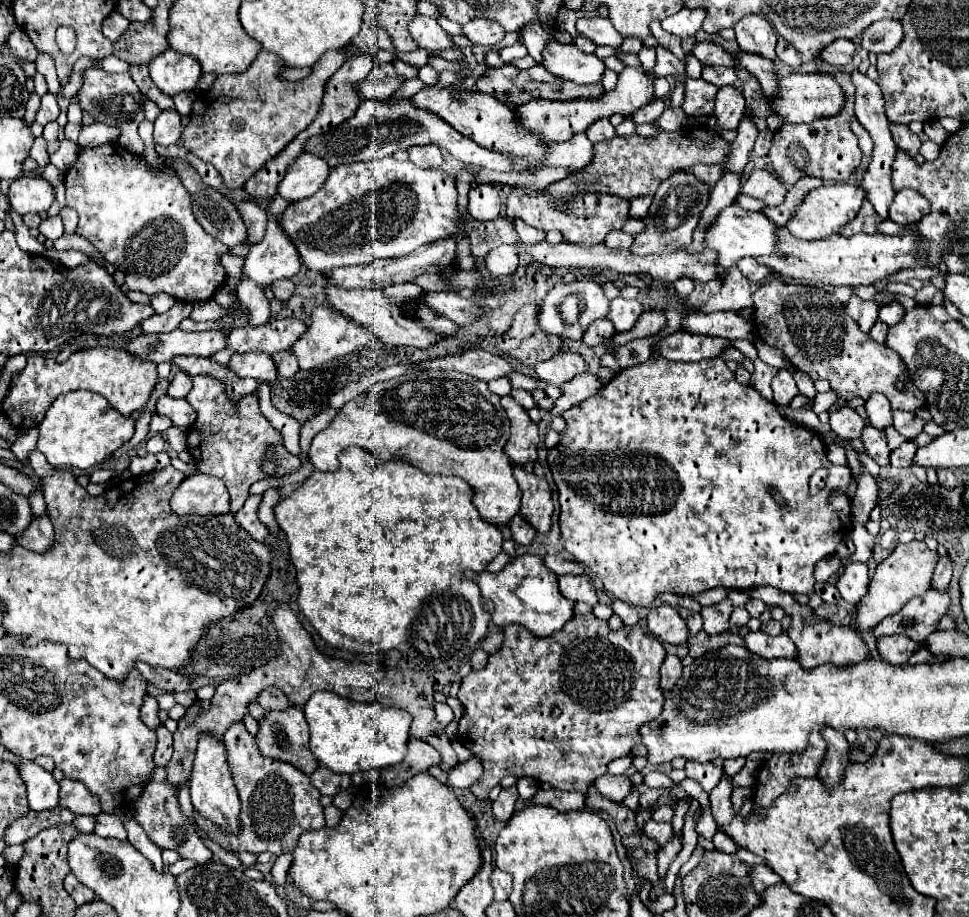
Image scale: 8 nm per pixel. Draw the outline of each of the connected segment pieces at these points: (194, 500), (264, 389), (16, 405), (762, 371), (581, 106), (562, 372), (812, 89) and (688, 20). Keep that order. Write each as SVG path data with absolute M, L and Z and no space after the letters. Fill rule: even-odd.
M195 472L187 476L171 498L175 514L227 514L229 492L223 480Z
M267 383L258 386L259 405L261 412L269 420L271 425L280 430L287 451L295 456L300 456L299 435L301 425L297 420L277 410L271 401L270 387Z
M97 346L79 350L71 354L71 358L63 364L57 364L53 358L31 356L27 360L27 368L17 376L13 376L9 396L3 402L3 410L13 426L33 428L41 424L45 412L59 394L67 394L73 390L91 390L103 394L117 412L129 416L147 404L155 384L157 384L157 364L141 360L121 348Z
M761 358L755 360L755 372L751 374L751 386L755 386L765 398L771 398L771 380L775 376L777 368L767 366Z
M625 68L619 74L617 86L609 92L603 92L601 96L593 100L567 100L567 102L551 102L551 100L531 100L523 106L517 106L519 124L525 130L531 130L541 136L543 142L565 142L573 134L585 132L595 120L599 118L611 118L613 114L633 114L641 106L653 102L657 96L653 92L653 80L645 74L643 68ZM627 110L627 112L625 112Z
M563 350L557 356L553 356L551 360L535 364L535 372L537 372L539 380L561 386L561 384L573 380L575 376L587 372L587 362L579 354Z
M789 74L779 80L779 96L771 100L771 110L785 122L811 122L821 116L837 116L845 108L845 92L831 74Z
M681 8L681 12L665 18L661 22L661 28L673 36L679 38L687 38L693 36L695 32L701 30L701 24L705 20L705 12L703 10L691 10L691 8Z

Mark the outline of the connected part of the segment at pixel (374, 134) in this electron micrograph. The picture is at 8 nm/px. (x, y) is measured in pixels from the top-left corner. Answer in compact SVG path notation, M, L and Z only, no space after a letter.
M407 98L385 100L385 102L365 100L353 118L349 118L347 122L343 122L341 126L325 134L319 134L307 140L305 150L321 156L323 160L329 162L331 168L335 168L339 164L385 158L385 156L395 154L397 150L409 150L411 146L417 146L417 144L419 146L435 144L443 150L449 150L459 162L467 166L487 168L487 170L521 172L529 164L529 158L523 158L523 156L507 156L507 154L491 152L487 148L479 148L477 144L473 144L473 140L469 140L467 136L461 136L455 128L449 128L445 120L441 120L439 116L433 116L433 112L423 112L421 108L413 108L413 102Z

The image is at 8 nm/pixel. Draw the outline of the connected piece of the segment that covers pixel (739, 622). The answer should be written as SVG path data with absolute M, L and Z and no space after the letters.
M735 608L733 614L731 614L731 628L741 628L741 626L747 626L749 622L749 612L745 608Z

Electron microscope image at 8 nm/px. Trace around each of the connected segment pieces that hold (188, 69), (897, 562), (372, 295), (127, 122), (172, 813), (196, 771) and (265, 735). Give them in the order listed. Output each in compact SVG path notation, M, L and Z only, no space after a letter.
M173 48L165 50L149 62L151 80L167 96L195 90L201 74L201 64L195 56L179 54Z
M913 540L909 544L899 544L891 556L887 556L875 570L873 580L869 582L867 596L857 606L857 626L861 630L875 628L885 616L897 614L911 598L921 596L925 588L931 586L931 576L937 564L937 552L929 550L925 542Z
M325 276L325 294L327 300L331 302L331 306L343 314L347 314L349 318L353 318L355 322L367 324L371 326L371 330L381 336L383 342L393 344L393 346L411 346L411 348L431 348L435 342L441 342L445 336L443 334L435 334L433 330L427 330L419 324L415 324L409 318L397 316L397 306L389 304L385 300L385 296L381 296L379 290L345 290L345 288L337 288L327 276Z
M87 70L85 72L85 80L83 80L83 86L81 90L77 92L79 96L79 102L81 102L81 108L85 112L91 112L95 116L97 122L103 122L103 124L109 124L109 126L119 126L123 130L123 136L125 136L125 148L129 148L133 154L143 154L145 150L145 144L143 140L139 138L137 134L137 114L131 114L127 108L125 108L125 96L133 96L137 100L137 94L139 94L139 88L135 86L135 82L131 80L131 74L129 72L123 72L123 74L111 74L111 72L105 72L105 70Z
M165 782L147 784L145 792L141 792L141 796L131 804L131 814L159 848L177 850L183 858L193 858L197 862L209 862L211 860L213 852L199 840L193 824L181 814L179 802L177 802L177 792L171 784L165 784Z
M203 734L199 738L189 790L191 790L193 808L197 810L199 816L203 816L211 824L219 826L227 834L239 832L239 808L241 808L241 804L239 804L237 788L233 784L233 776L231 776L231 770L229 770L229 764L227 764L225 746L223 746L223 742L217 742L209 734Z
M293 706L285 712L271 712L265 720L261 720L261 730L257 734L257 744L263 756L281 760L281 762L289 762L295 768L303 770L307 776L311 776L317 768L319 762L315 760L315 756L309 750L309 726L307 720L303 716L303 710Z

